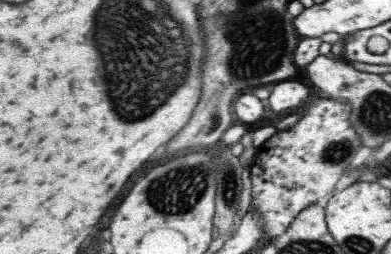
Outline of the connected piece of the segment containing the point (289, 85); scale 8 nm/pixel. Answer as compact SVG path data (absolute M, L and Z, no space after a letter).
M293 79L276 82L269 92L268 108L274 112L284 112L305 106L308 103L308 87Z

